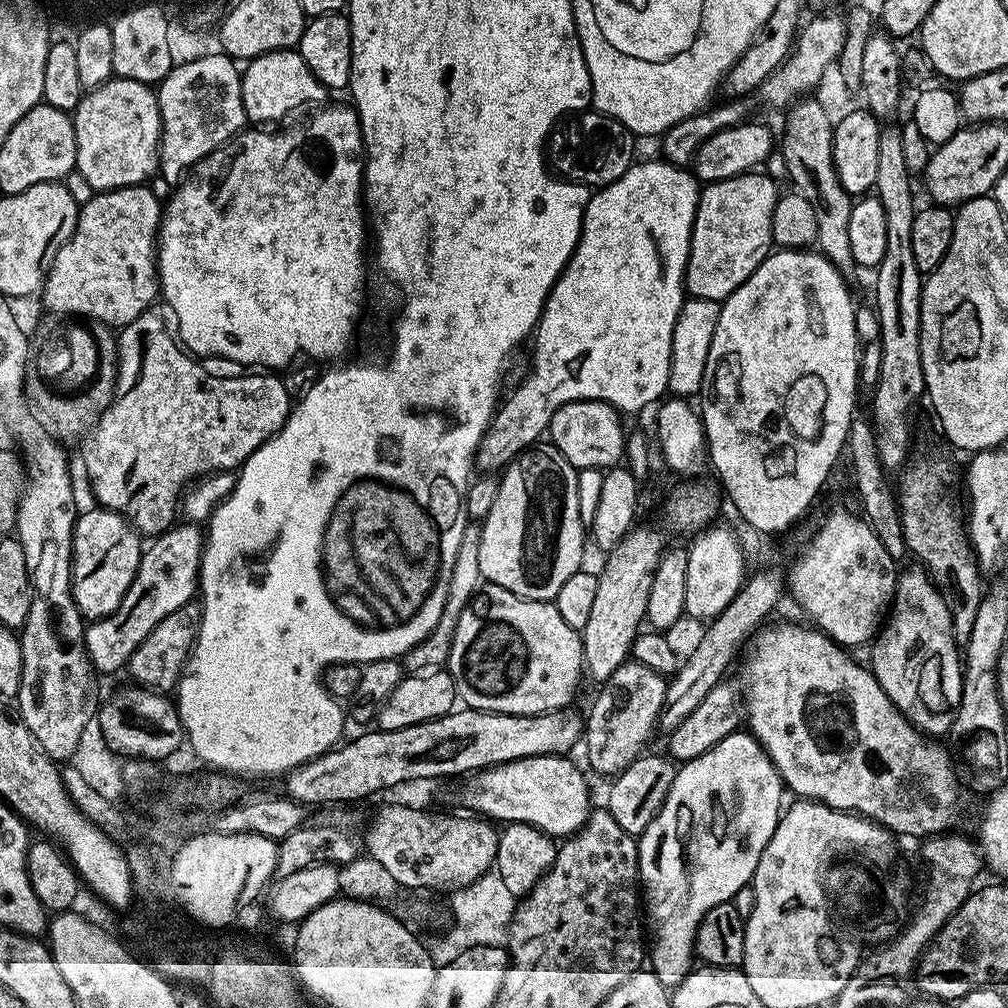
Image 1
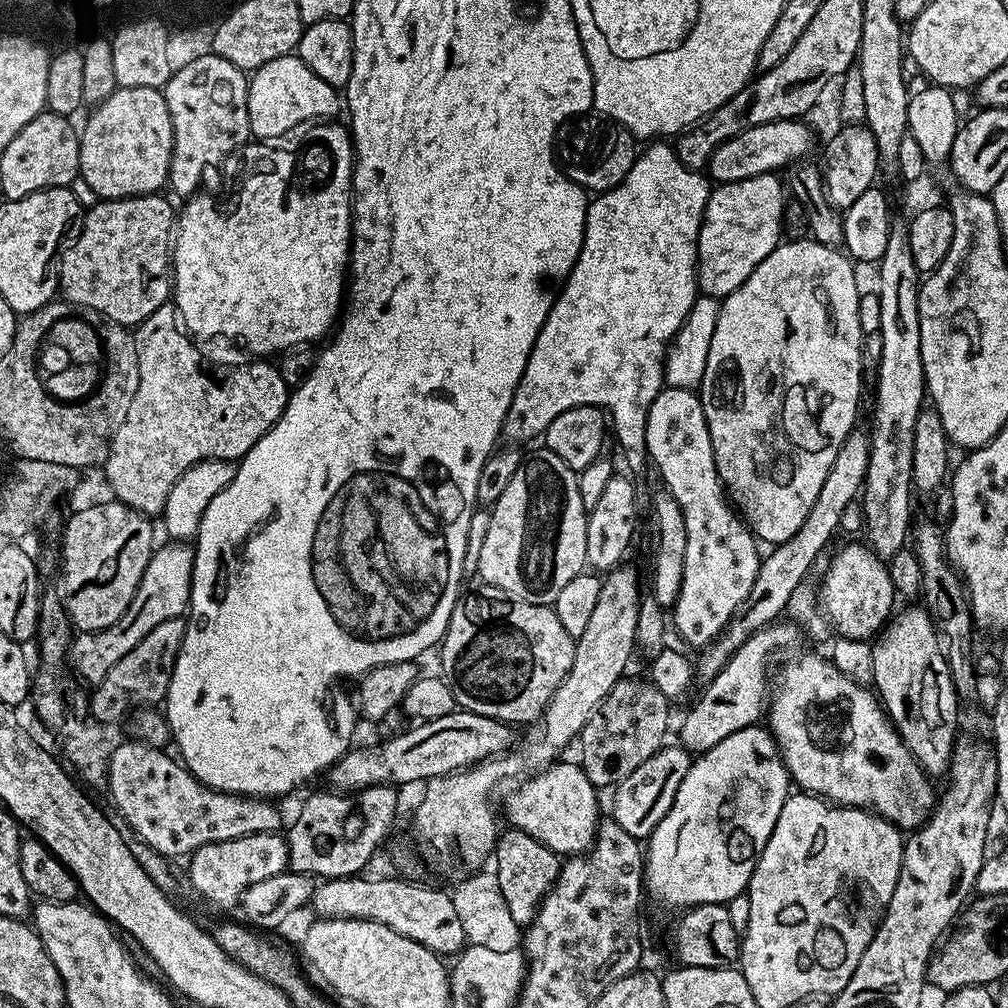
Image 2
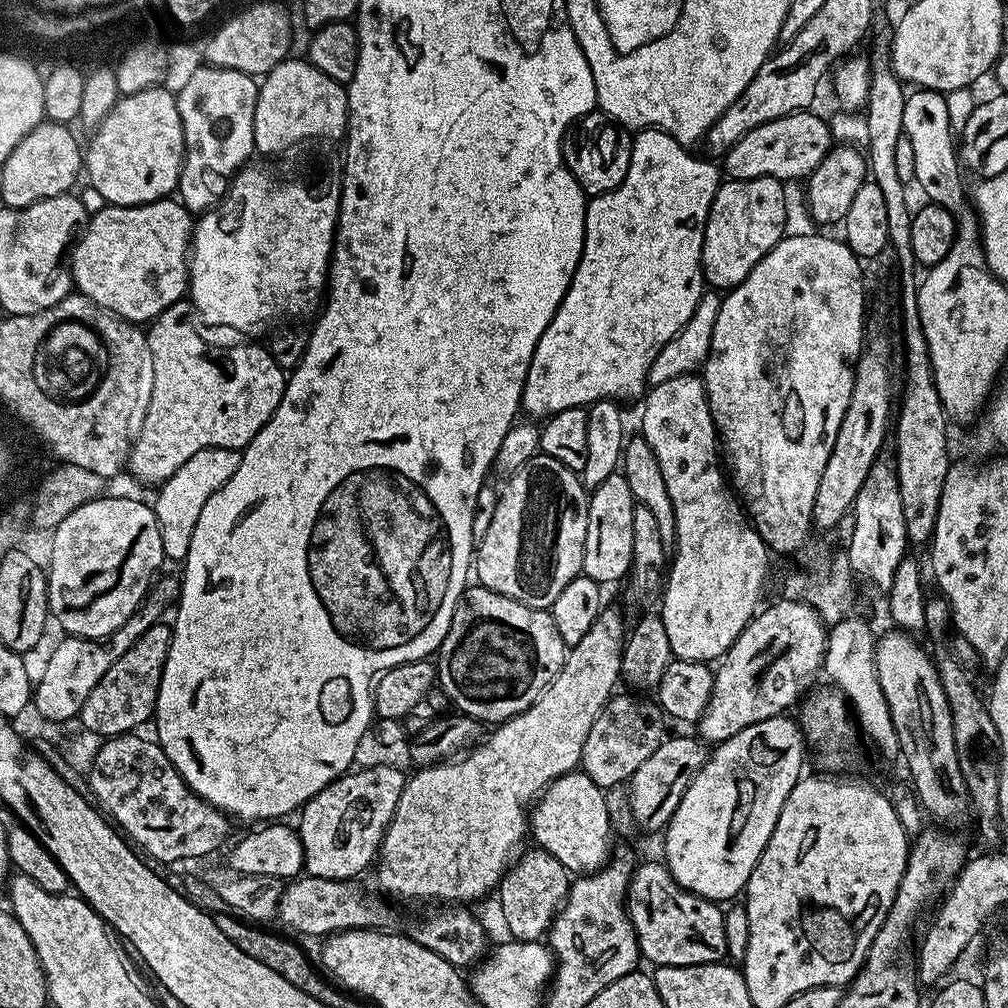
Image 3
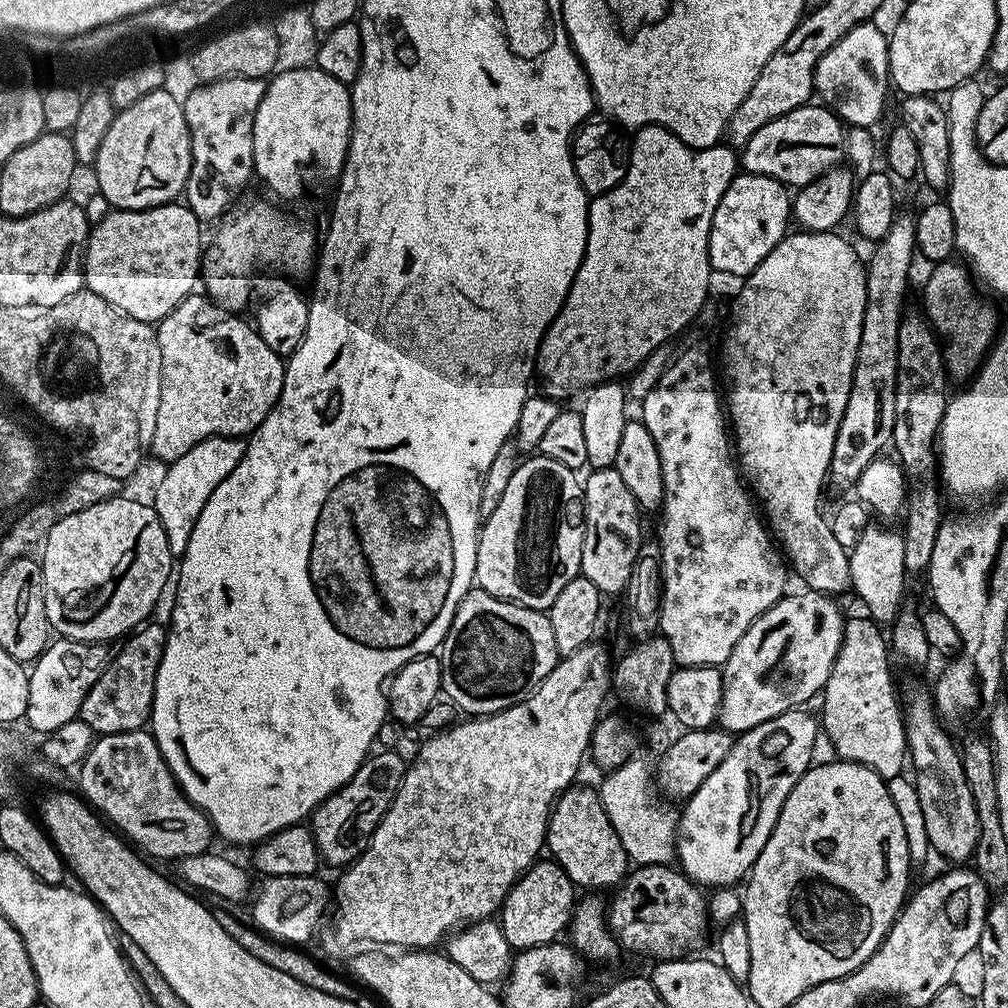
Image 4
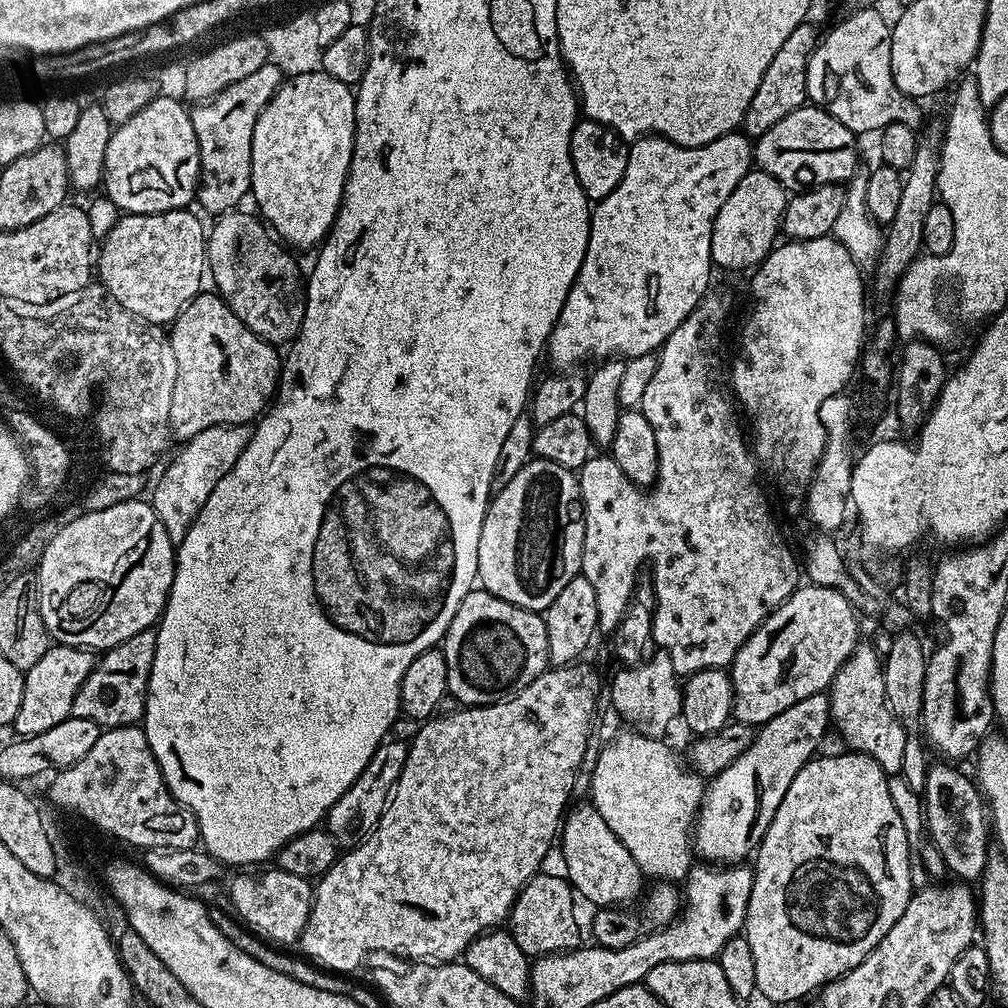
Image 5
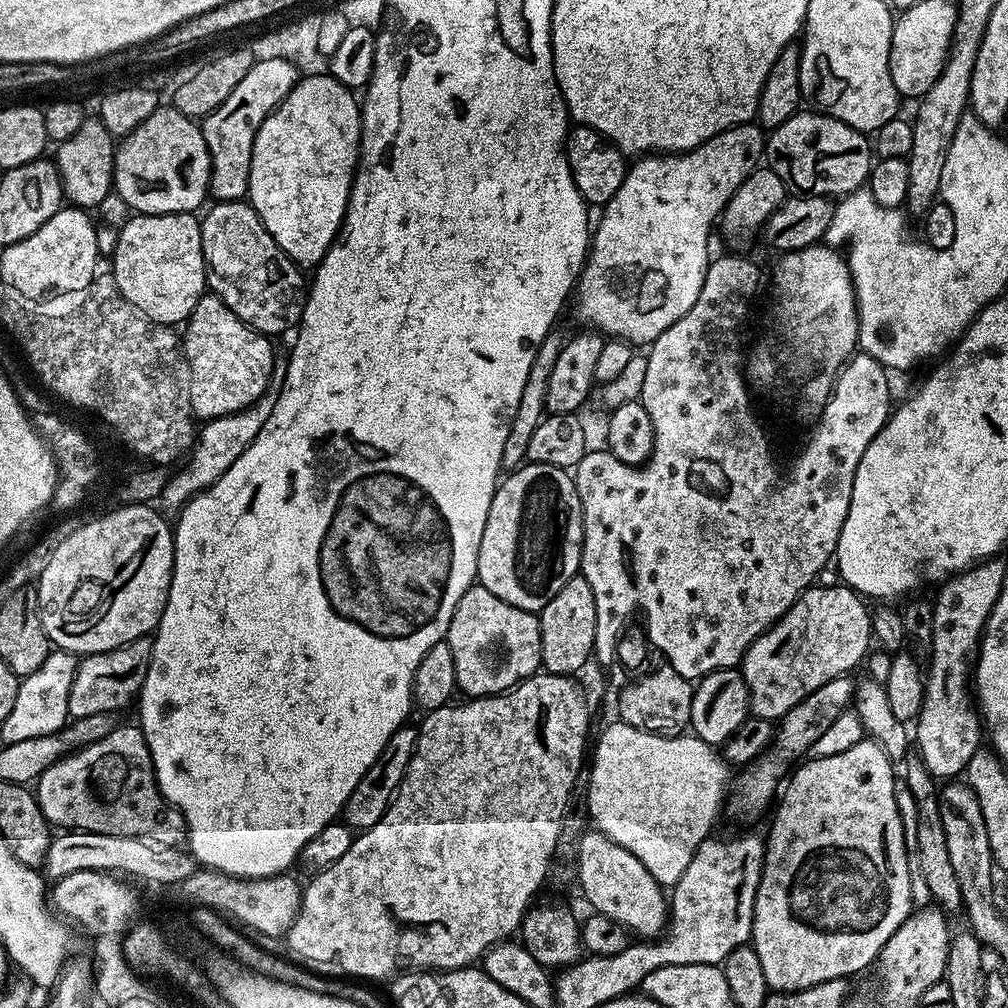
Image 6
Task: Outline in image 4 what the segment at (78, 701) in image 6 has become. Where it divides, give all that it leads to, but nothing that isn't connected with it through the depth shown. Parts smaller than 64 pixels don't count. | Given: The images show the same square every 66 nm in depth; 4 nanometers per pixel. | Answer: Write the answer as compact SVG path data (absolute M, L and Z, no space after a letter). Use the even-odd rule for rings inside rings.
M145 623L135 629L119 645L120 653L117 656L115 653L109 659L102 678L98 678L98 682L90 686L78 718L86 722L86 726L90 726L93 733L109 736L119 732L138 732L151 721L158 666L162 662L162 654L168 641L165 625L152 623Z

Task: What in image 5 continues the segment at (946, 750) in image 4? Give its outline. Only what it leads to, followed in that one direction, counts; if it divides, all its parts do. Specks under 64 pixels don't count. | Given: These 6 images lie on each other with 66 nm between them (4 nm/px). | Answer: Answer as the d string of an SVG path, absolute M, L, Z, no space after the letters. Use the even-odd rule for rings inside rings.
M948 762L929 763L928 773L926 774L926 786L922 793L923 817L926 821L926 834L931 845L940 854L944 867L949 873L953 872L955 879L960 882L976 882L984 875L986 858L990 847L990 816L986 811L986 801L973 777L963 776L959 772L959 767L953 766Z

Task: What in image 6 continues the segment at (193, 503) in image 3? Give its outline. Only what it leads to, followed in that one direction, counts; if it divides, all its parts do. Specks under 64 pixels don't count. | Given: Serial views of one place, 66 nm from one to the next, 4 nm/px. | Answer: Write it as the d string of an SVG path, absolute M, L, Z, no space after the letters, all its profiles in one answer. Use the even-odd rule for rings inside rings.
M282 360L273 365L269 389L251 407L244 408L232 415L220 416L217 419L207 421L199 429L196 443L193 444L186 462L188 464L180 472L174 472L163 489L160 504L163 504L165 513L179 513L193 496L217 481L245 452L248 444L257 436L258 430L265 425L275 402L277 402L277 391L284 383L286 365L287 363Z

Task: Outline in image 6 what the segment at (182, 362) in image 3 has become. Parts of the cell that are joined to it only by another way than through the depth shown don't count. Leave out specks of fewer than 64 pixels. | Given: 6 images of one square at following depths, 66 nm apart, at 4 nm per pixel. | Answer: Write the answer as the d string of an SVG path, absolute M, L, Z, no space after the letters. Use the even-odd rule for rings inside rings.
M201 296L182 331L182 356L188 359L186 404L193 417L201 416L201 421L207 422L232 415L251 407L269 389L274 365L273 341L246 326L222 298Z

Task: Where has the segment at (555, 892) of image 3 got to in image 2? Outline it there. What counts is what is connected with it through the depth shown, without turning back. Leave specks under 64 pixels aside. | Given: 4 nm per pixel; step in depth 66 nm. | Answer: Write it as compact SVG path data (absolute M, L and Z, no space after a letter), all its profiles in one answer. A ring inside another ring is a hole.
M508 828L497 837L493 851L498 860L499 887L508 910L519 926L526 926L536 916L536 909L560 873L561 859L544 843L537 842L520 829Z

